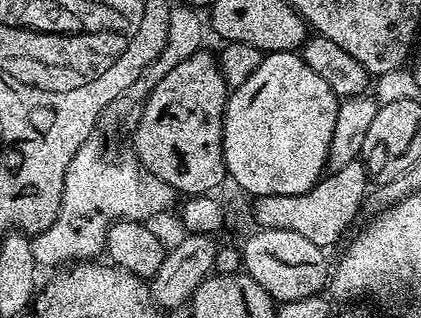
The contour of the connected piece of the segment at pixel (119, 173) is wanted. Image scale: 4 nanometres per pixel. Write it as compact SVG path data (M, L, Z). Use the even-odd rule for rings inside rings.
M169 25L166 29L166 45L160 56L140 74L130 89L126 89L123 95L102 109L90 137L82 141L82 149L74 153L74 161L70 161L70 169L66 169L62 205L58 209L58 217L54 217L54 225L34 236L37 268L56 269L73 261L95 260L105 254L106 237L113 223L120 219L139 223L152 221L155 215L162 214L172 202L177 202L178 192L174 188L120 152L116 134L120 131L124 114L132 110L135 112L152 92L154 85L158 85L158 81L162 81L162 77L166 77L174 65L186 61L186 57L194 57L194 53L198 53L204 46L202 28Z

